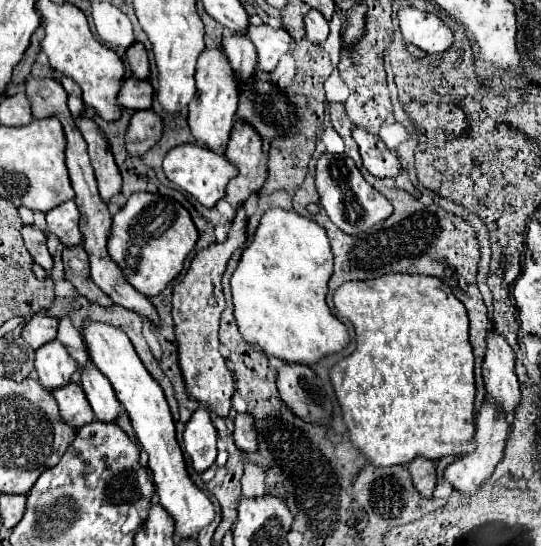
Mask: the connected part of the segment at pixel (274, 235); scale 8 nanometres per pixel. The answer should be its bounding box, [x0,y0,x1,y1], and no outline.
[231,208,347,366]

